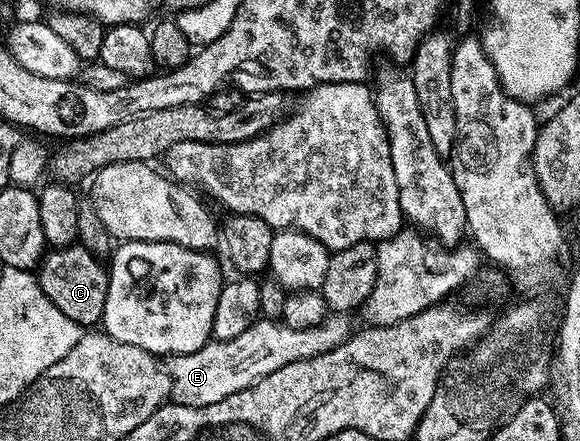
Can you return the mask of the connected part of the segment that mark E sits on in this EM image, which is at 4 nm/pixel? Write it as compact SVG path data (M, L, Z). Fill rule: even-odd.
M329 314L318 326L296 330L280 320L257 318L250 327L242 330L242 334L238 334L238 338L213 339L194 350L194 354L171 357L166 364L168 373L172 375L171 399L186 406L210 406L210 402L222 402L222 398L246 390L251 384L266 378L266 374L274 374L274 370L282 370L282 366L288 366L290 362L334 350L334 346L348 339L354 331L354 325L348 320L351 319L344 314Z

